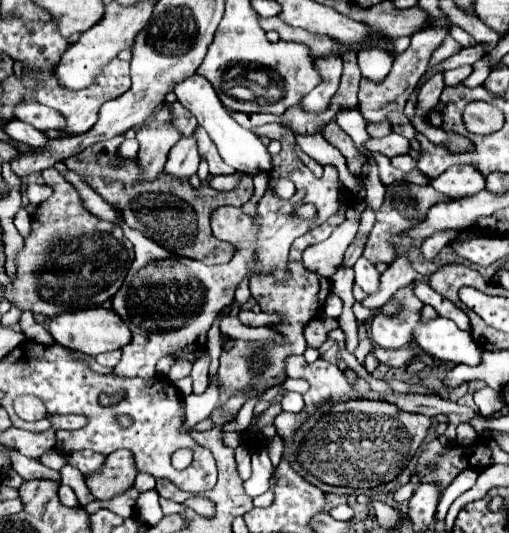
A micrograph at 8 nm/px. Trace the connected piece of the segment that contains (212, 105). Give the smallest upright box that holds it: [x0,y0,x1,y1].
[174,75,274,177]

